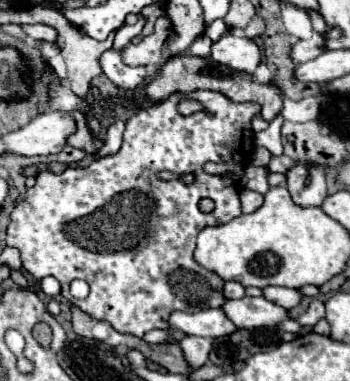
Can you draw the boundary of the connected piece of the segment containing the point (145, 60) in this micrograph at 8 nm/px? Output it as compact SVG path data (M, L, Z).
M158 17L154 33L144 37L138 45L126 45L122 49L122 61L130 67L154 67L162 61L162 45L172 33L172 23L166 17Z

